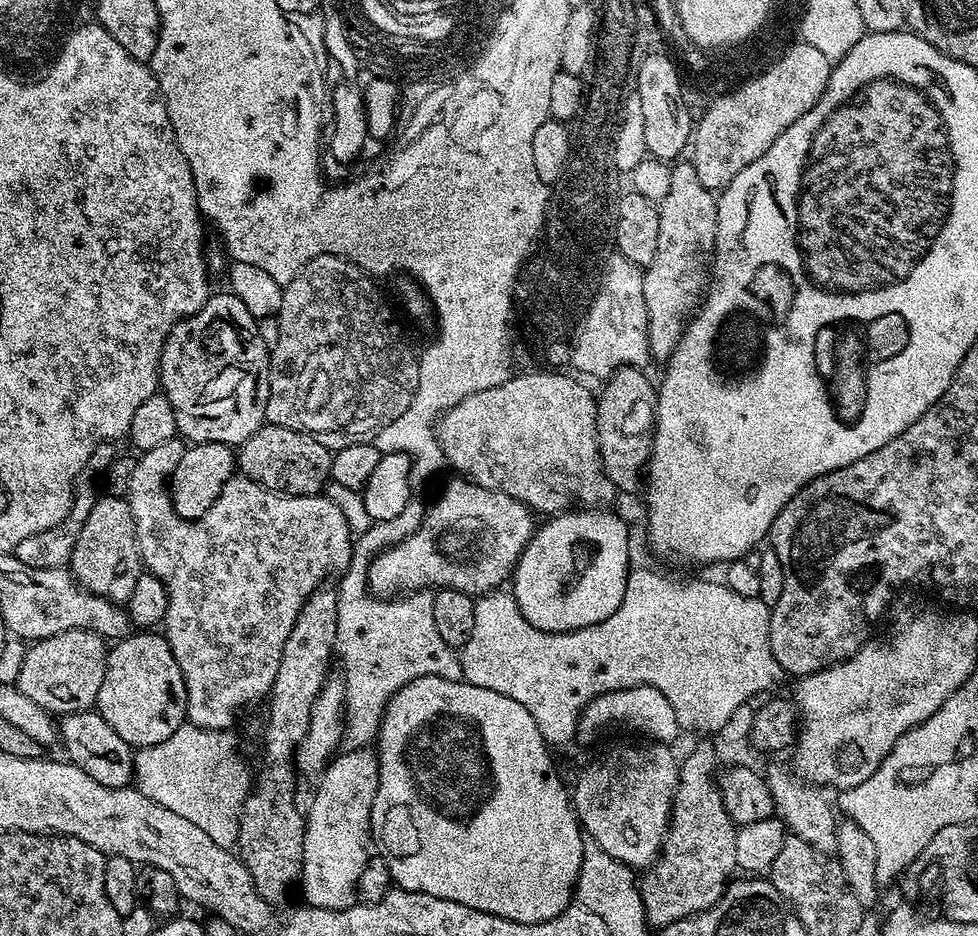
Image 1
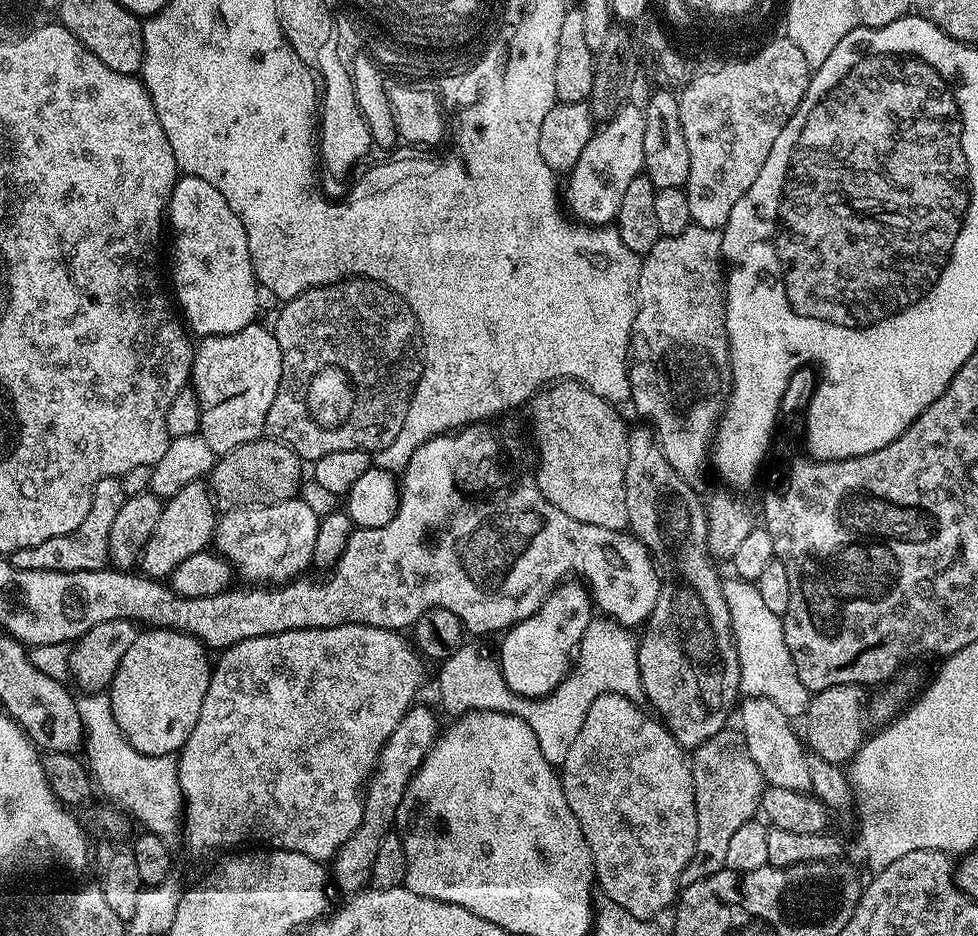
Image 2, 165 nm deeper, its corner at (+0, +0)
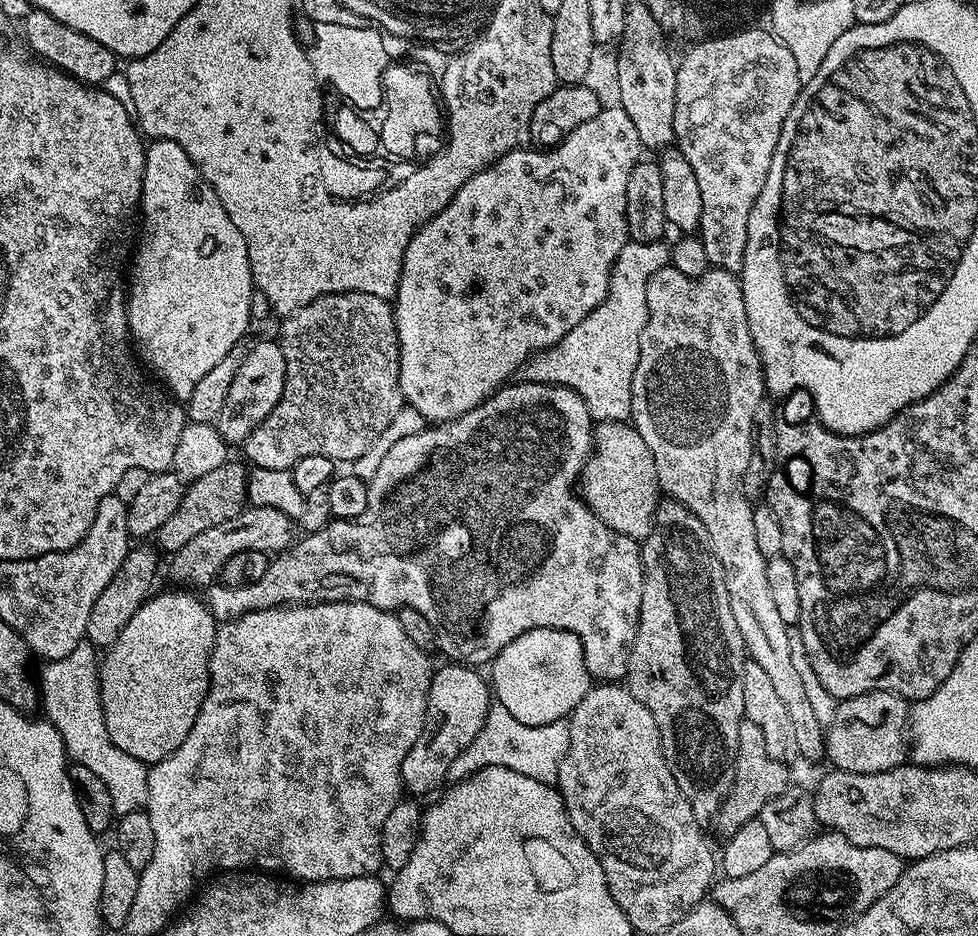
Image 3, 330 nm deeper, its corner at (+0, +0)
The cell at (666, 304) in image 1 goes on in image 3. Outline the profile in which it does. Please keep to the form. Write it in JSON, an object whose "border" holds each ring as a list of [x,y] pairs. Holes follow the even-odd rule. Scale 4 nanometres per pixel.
{"border":[[[671,266],[663,268],[654,273],[646,286],[646,310],[648,311],[648,321],[646,322],[646,330],[642,330],[640,357],[632,379],[630,423],[633,428],[638,430],[638,434],[642,434],[642,442],[646,442],[646,446],[650,446],[650,454],[654,454],[654,466],[660,479],[661,493],[665,497],[676,500],[682,506],[689,508],[698,518],[698,522],[702,522],[702,526],[706,526],[710,546],[714,550],[718,562],[722,562],[722,570],[726,578],[726,590],[730,594],[730,610],[734,613],[734,622],[738,622],[738,631],[740,631],[744,639],[747,655],[750,657],[751,663],[762,666],[762,670],[770,677],[780,701],[786,706],[794,729],[794,742],[798,742],[800,756],[803,759],[816,760],[824,752],[826,728],[825,725],[818,722],[818,717],[814,715],[814,709],[810,707],[810,702],[806,699],[806,689],[802,686],[802,678],[799,677],[794,661],[790,658],[790,638],[788,637],[790,626],[786,622],[782,622],[782,617],[779,616],[772,595],[770,595],[770,589],[766,583],[766,560],[762,550],[758,550],[758,541],[754,535],[754,518],[752,517],[754,504],[751,504],[744,497],[746,495],[744,475],[746,474],[746,466],[750,466],[750,454],[754,450],[752,440],[754,441],[756,411],[760,404],[765,403],[766,389],[764,386],[764,368],[760,365],[760,355],[754,346],[754,338],[750,338],[750,322],[746,322],[746,302],[742,298],[740,277],[735,273],[713,267],[709,267],[708,271],[702,273],[701,276],[687,276]]]}

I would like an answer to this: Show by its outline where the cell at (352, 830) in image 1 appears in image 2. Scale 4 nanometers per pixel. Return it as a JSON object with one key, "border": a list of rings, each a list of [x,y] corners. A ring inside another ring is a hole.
{"border":[[[417,702],[408,709],[402,722],[398,722],[394,734],[390,734],[386,746],[380,751],[376,770],[366,785],[362,822],[330,861],[331,879],[335,887],[337,884],[342,891],[348,892],[344,894],[355,894],[369,887],[374,858],[378,855],[378,842],[382,842],[386,832],[393,831],[398,806],[406,794],[406,786],[428,757],[428,751],[435,744],[437,735],[435,714],[423,702]]]}

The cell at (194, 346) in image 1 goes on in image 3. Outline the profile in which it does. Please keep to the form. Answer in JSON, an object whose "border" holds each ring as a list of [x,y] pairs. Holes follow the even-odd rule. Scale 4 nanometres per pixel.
{"border":[[[275,339],[272,340],[260,340],[250,348],[242,366],[238,366],[238,374],[234,374],[234,382],[230,382],[230,394],[226,394],[226,406],[222,406],[218,421],[222,438],[229,446],[243,445],[246,437],[266,419],[282,398],[286,358],[283,347]]]}

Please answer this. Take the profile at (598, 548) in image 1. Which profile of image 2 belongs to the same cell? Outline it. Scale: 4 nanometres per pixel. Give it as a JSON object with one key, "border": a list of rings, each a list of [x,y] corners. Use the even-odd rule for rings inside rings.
{"border":[[[572,583],[559,584],[536,613],[512,625],[499,637],[498,663],[502,678],[506,678],[506,686],[510,686],[514,694],[543,698],[568,677],[574,664],[574,650],[579,649],[580,640],[594,619],[589,589],[583,583]]]}

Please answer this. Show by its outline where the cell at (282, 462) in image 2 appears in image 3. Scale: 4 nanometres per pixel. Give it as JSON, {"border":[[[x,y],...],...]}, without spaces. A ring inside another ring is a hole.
{"border":[[[226,462],[218,466],[218,470],[210,470],[210,474],[202,474],[202,478],[191,481],[185,487],[184,497],[178,510],[174,510],[174,515],[166,518],[166,522],[160,527],[158,541],[160,540],[161,553],[162,551],[165,554],[176,552],[182,546],[186,546],[190,538],[202,534],[202,530],[210,530],[210,526],[218,526],[218,522],[226,522],[242,511],[246,504],[248,476],[245,465],[240,464]]]}

